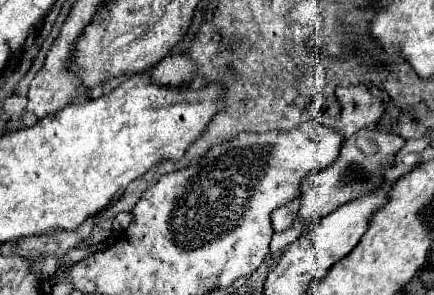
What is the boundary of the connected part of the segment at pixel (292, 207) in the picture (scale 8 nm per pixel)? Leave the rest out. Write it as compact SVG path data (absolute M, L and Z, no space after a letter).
M299 199L275 209L271 213L271 225L273 225L273 231L285 231L293 225L293 221L297 219L297 211L299 211Z

